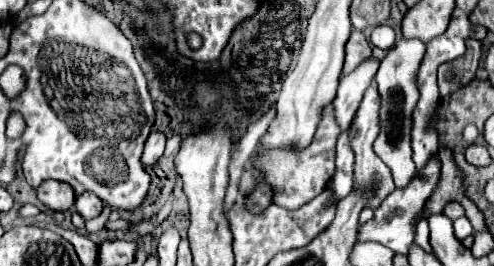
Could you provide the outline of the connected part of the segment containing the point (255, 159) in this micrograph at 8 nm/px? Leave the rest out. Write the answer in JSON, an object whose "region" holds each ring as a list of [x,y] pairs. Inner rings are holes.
{"region":[[[333,104],[325,106],[321,110],[321,122],[317,126],[317,132],[311,140],[311,144],[303,150],[295,148],[275,148],[275,150],[265,150],[263,154],[253,154],[249,158],[249,164],[253,170],[261,174],[267,186],[273,190],[273,204],[283,206],[283,208],[301,208],[303,204],[311,202],[315,196],[319,196],[329,180],[335,174],[335,144],[341,128],[337,126]]]}

